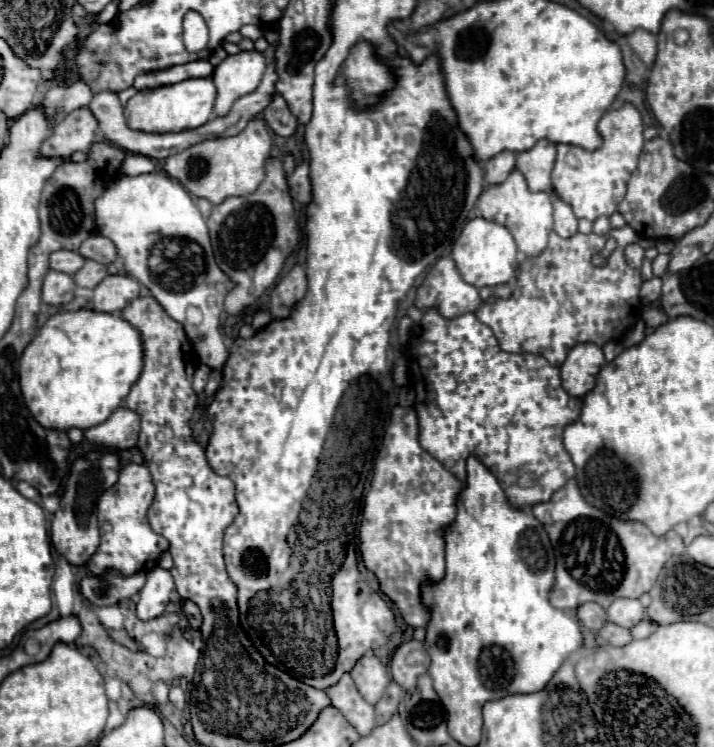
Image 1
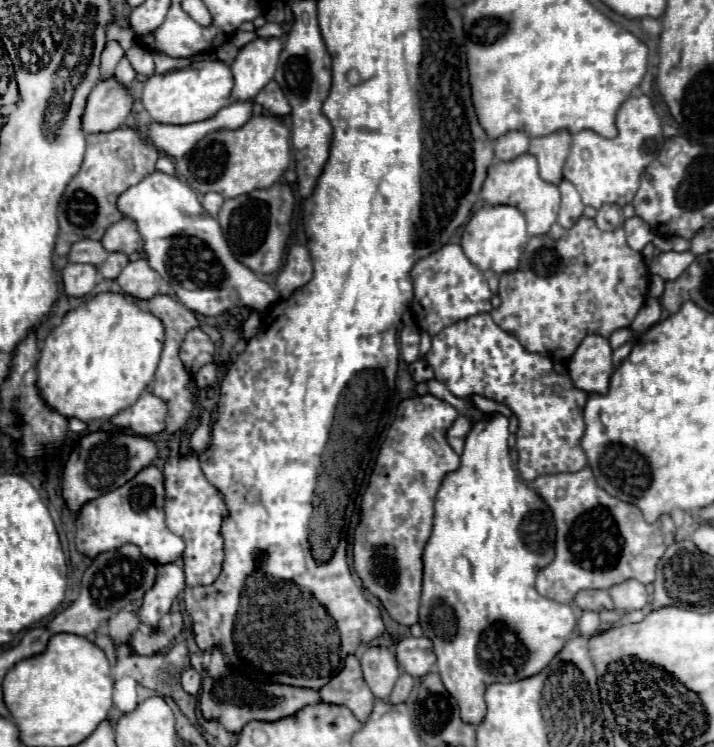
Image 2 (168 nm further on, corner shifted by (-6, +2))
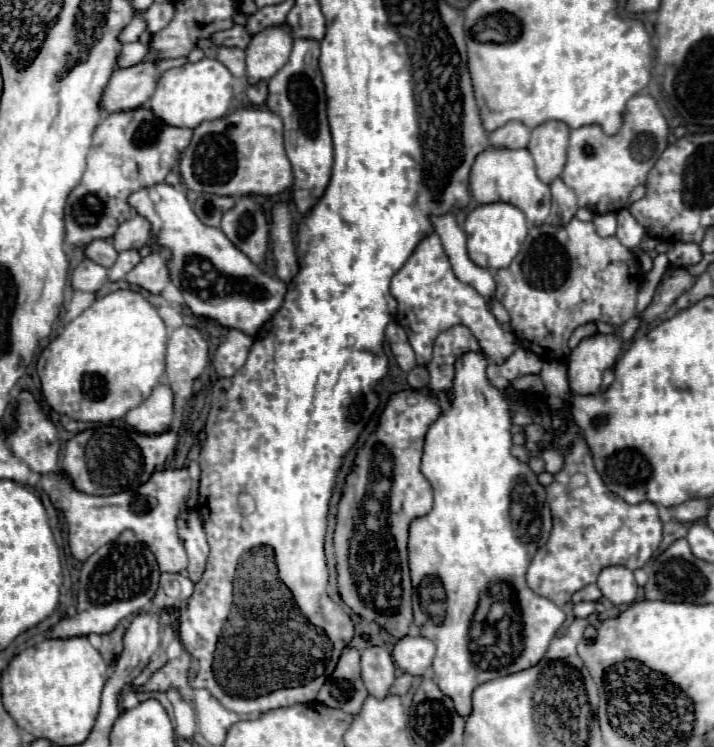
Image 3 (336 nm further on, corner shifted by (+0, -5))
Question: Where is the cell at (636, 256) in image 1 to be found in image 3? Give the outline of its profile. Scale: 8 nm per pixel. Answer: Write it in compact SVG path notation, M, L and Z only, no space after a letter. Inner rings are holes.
M620 210L616 214L618 218L618 230L616 230L616 238L626 246L626 248L636 248L640 244L640 240L646 236L646 230L634 220L634 216L628 210Z

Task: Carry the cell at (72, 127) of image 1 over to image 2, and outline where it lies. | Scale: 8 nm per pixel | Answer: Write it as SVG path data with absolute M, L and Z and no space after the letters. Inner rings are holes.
M114 79L100 81L86 101L86 109L82 113L82 131L96 135L118 129L130 117L132 105L134 99L128 87L122 87Z

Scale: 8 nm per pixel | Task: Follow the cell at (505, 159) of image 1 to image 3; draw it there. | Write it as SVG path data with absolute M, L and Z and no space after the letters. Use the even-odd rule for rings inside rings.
M508 122L502 128L496 128L488 134L488 140L494 148L526 148L530 140L530 128L522 122Z

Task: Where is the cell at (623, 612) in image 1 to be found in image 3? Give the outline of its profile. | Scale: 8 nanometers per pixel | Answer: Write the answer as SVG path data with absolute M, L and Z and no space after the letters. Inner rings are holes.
M626 566L602 568L596 584L612 604L632 604L638 594L638 584L634 580L634 574Z

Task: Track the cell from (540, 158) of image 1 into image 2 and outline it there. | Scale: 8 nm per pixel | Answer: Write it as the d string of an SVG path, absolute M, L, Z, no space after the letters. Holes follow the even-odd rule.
M556 131L546 137L530 139L528 153L538 159L540 177L548 183L558 185L562 181L562 165L570 151L572 135L568 131Z

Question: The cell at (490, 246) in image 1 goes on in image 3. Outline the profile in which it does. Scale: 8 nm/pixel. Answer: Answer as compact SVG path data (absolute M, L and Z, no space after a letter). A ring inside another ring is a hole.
M492 202L492 204L476 206L468 214L464 222L464 230L468 234L470 258L482 268L498 270L498 268L506 268L506 264L510 264L510 260L514 260L514 256L518 254L518 248L522 246L522 240L526 238L528 232L528 220L524 212L516 206L506 202Z

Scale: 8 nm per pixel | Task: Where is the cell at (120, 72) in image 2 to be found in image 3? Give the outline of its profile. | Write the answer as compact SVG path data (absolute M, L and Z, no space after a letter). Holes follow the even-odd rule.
M140 42L124 44L122 56L118 60L118 68L126 68L126 64L138 64L138 60L142 60L142 56L146 56L146 52L148 52L148 46L144 46Z

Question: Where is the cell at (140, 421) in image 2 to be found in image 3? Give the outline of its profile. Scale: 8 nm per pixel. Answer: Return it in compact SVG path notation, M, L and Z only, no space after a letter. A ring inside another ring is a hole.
M158 384L148 400L126 414L126 422L138 432L162 434L174 420L174 392L168 384Z

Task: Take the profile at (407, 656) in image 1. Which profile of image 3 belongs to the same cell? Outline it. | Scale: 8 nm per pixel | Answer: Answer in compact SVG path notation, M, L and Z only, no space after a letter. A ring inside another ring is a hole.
M404 636L392 650L394 662L402 672L412 676L422 676L426 668L432 666L436 646L424 636Z

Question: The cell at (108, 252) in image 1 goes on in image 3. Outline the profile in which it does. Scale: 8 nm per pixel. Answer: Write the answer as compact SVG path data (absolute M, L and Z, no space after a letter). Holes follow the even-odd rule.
M136 214L134 218L130 218L118 226L118 232L114 234L112 244L114 244L114 248L118 248L118 252L140 250L144 244L150 242L150 238L152 238L150 222L144 216Z

